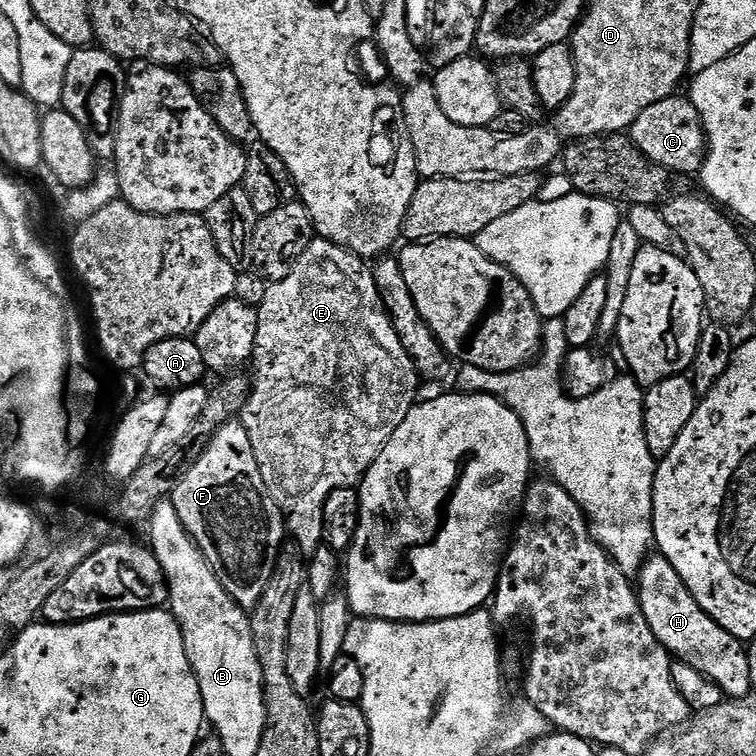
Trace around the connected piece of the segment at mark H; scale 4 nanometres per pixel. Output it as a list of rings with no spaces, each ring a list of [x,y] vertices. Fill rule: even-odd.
[[[659,552],[649,555],[636,579],[637,596],[643,617],[669,655],[686,662],[710,678],[724,692],[725,697],[745,699],[754,688],[750,682],[749,658],[745,643],[709,618],[682,582],[681,575]]]

